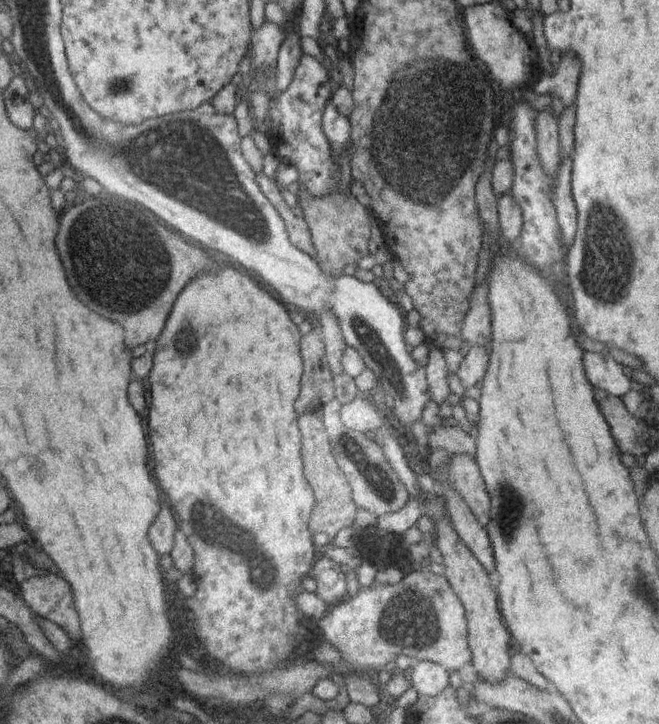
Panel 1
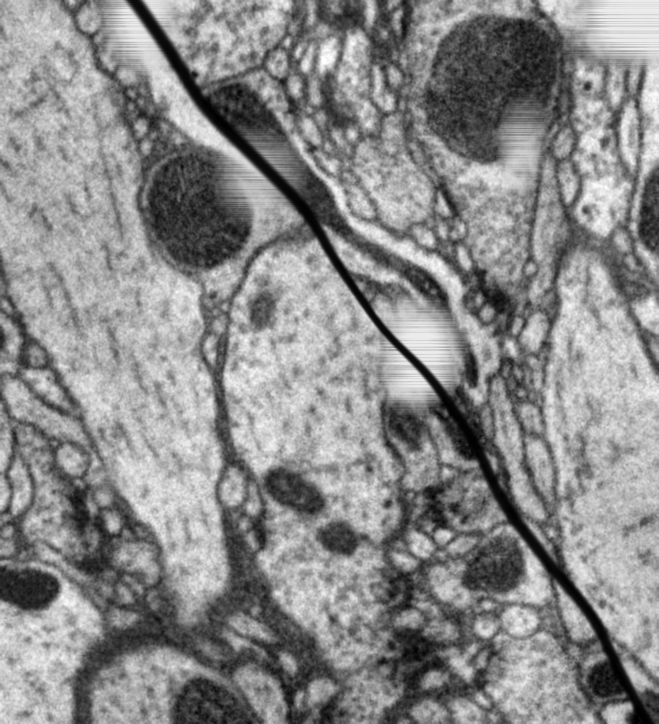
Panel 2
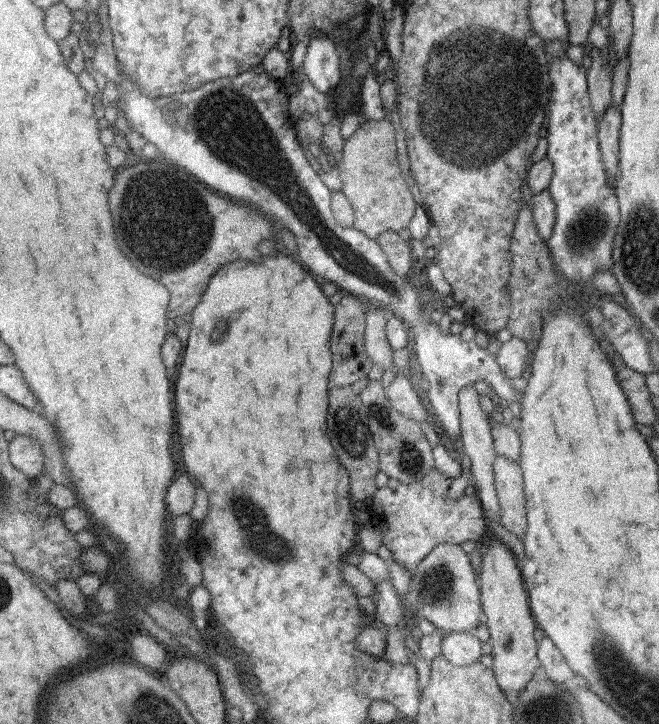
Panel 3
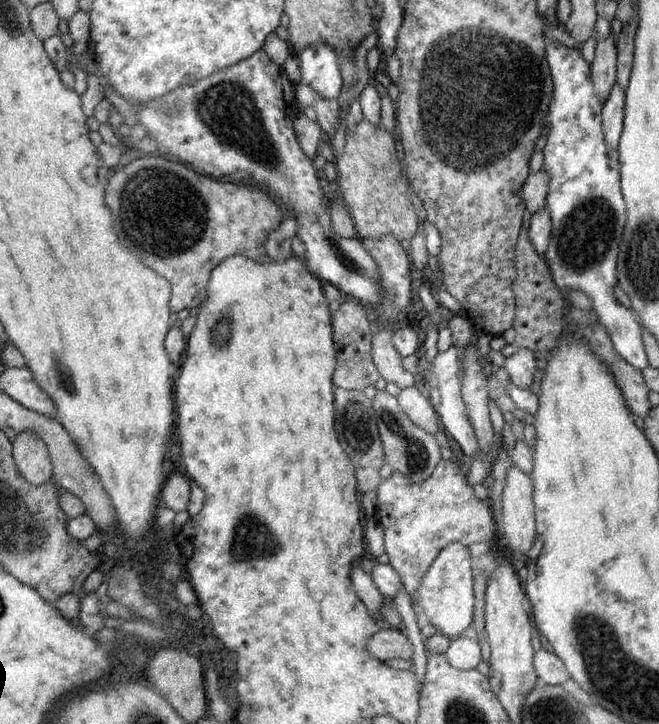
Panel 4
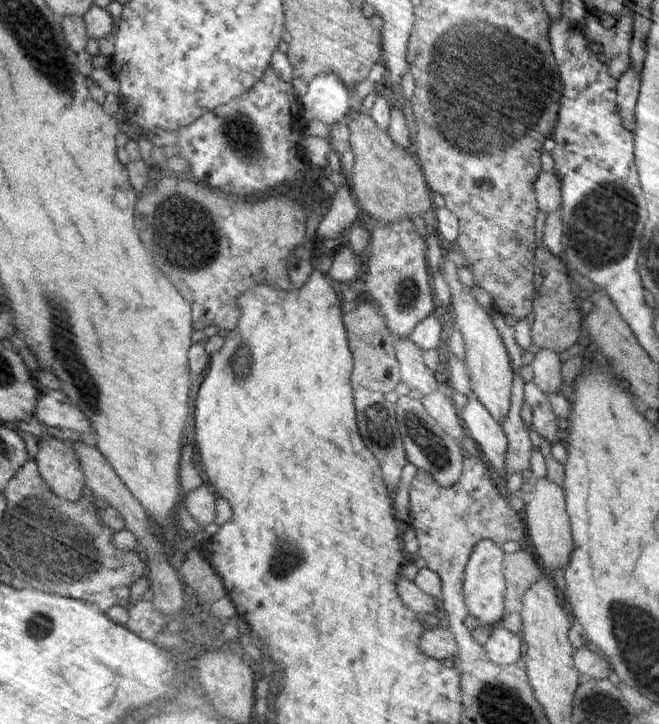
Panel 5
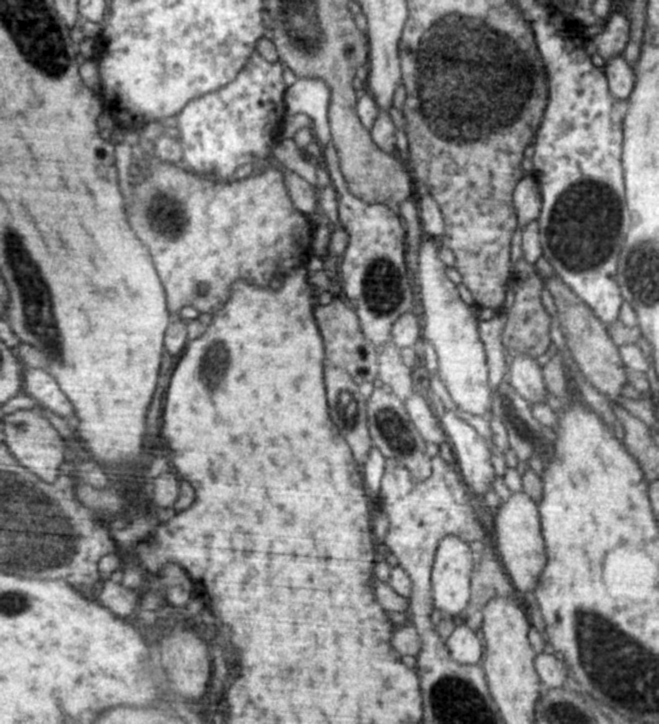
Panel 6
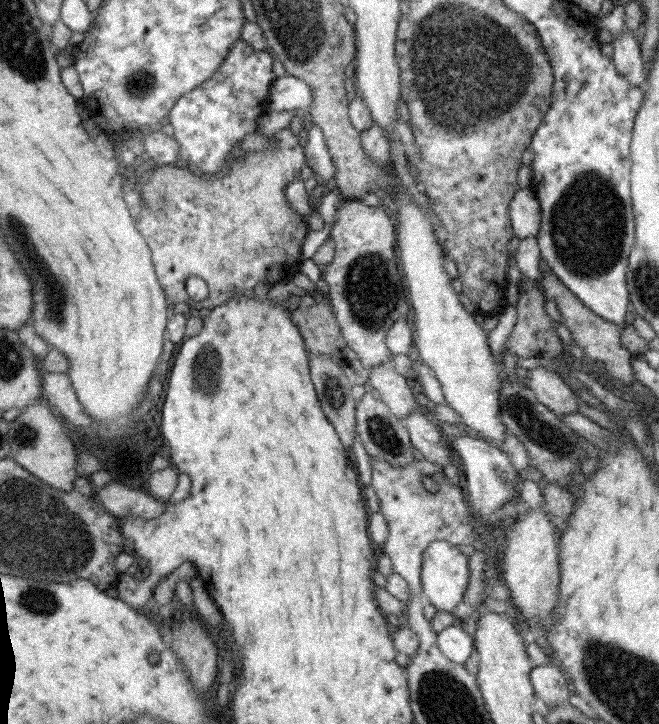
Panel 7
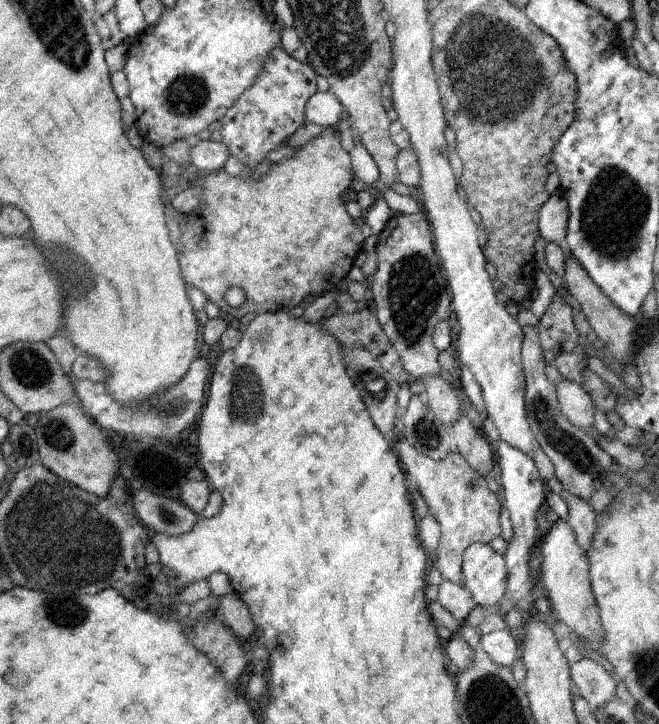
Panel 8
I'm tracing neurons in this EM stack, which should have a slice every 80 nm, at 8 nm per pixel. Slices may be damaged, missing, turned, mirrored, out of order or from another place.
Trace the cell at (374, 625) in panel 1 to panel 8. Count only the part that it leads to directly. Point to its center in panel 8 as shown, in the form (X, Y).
(485, 573)

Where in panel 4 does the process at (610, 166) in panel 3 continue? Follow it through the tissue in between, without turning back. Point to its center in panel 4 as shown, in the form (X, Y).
(614, 109)

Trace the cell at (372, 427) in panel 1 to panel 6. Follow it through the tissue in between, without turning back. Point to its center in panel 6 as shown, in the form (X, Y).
(428, 425)

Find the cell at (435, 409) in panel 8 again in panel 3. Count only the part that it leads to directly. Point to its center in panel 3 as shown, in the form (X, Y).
(377, 346)

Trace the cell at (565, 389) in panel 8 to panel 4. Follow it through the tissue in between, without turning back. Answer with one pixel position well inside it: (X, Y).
(521, 365)

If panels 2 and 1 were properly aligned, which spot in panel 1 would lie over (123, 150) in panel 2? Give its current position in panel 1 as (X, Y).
(42, 197)

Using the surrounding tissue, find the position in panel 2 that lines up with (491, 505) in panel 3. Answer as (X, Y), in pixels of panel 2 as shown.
(525, 496)

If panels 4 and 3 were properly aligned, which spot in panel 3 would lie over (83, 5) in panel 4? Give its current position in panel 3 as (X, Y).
(100, 3)

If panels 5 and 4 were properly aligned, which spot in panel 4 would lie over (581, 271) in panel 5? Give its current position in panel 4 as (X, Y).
(561, 279)

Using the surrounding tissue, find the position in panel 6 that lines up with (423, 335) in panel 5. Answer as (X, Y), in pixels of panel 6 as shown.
(399, 330)

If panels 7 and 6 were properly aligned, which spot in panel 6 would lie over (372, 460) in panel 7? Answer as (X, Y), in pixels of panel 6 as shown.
(381, 456)

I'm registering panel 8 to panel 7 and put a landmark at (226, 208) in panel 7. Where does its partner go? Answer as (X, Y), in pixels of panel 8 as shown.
(271, 215)

